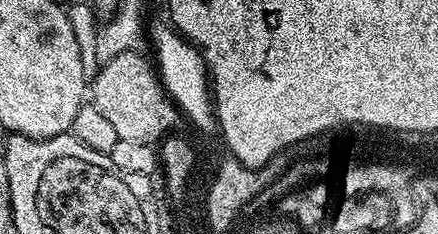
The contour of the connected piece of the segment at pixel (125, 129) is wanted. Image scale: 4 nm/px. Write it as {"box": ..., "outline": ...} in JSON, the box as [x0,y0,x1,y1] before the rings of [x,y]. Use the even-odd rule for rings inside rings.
{"box":[90,50,178,143],"outline":[[[127,50],[111,58],[109,62],[103,63],[99,68],[101,70],[97,72],[96,79],[93,82],[91,79],[90,82],[91,105],[96,106],[102,112],[102,116],[106,116],[106,120],[122,140],[159,143],[173,129],[171,126],[176,122],[178,107],[170,97],[161,75],[154,69],[153,63],[151,66],[140,52]]]}

